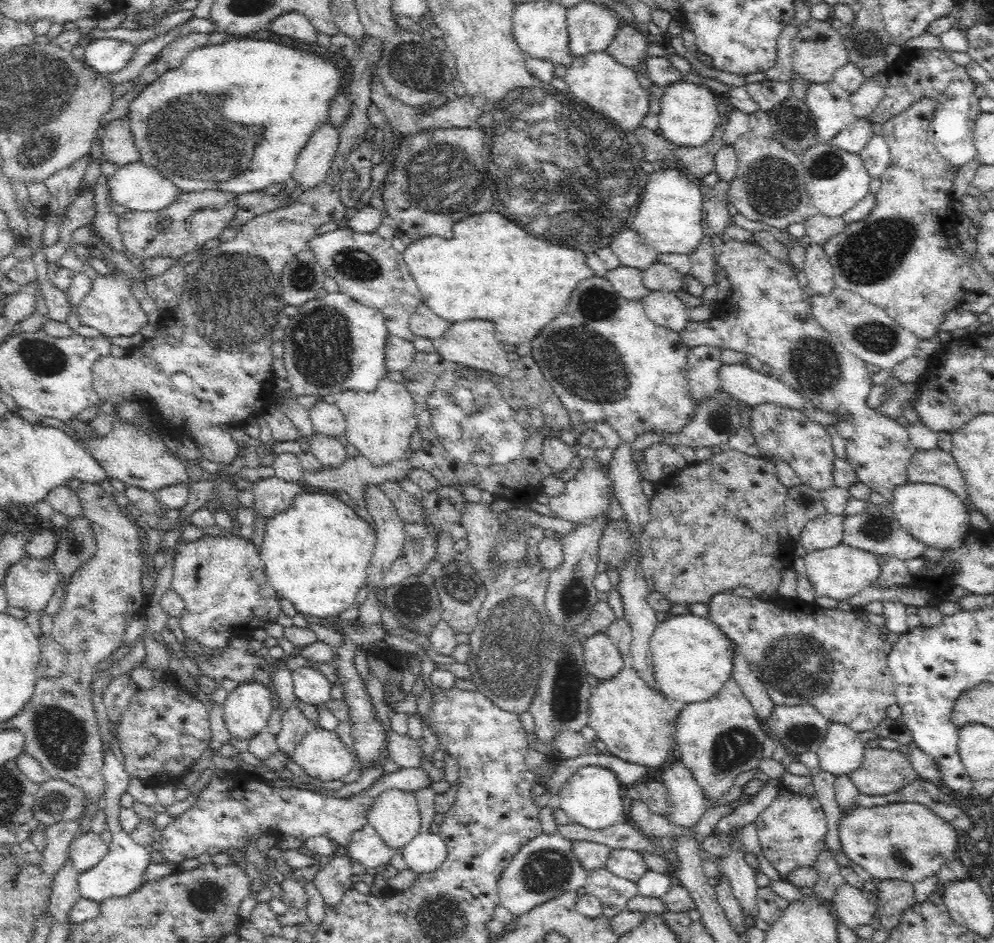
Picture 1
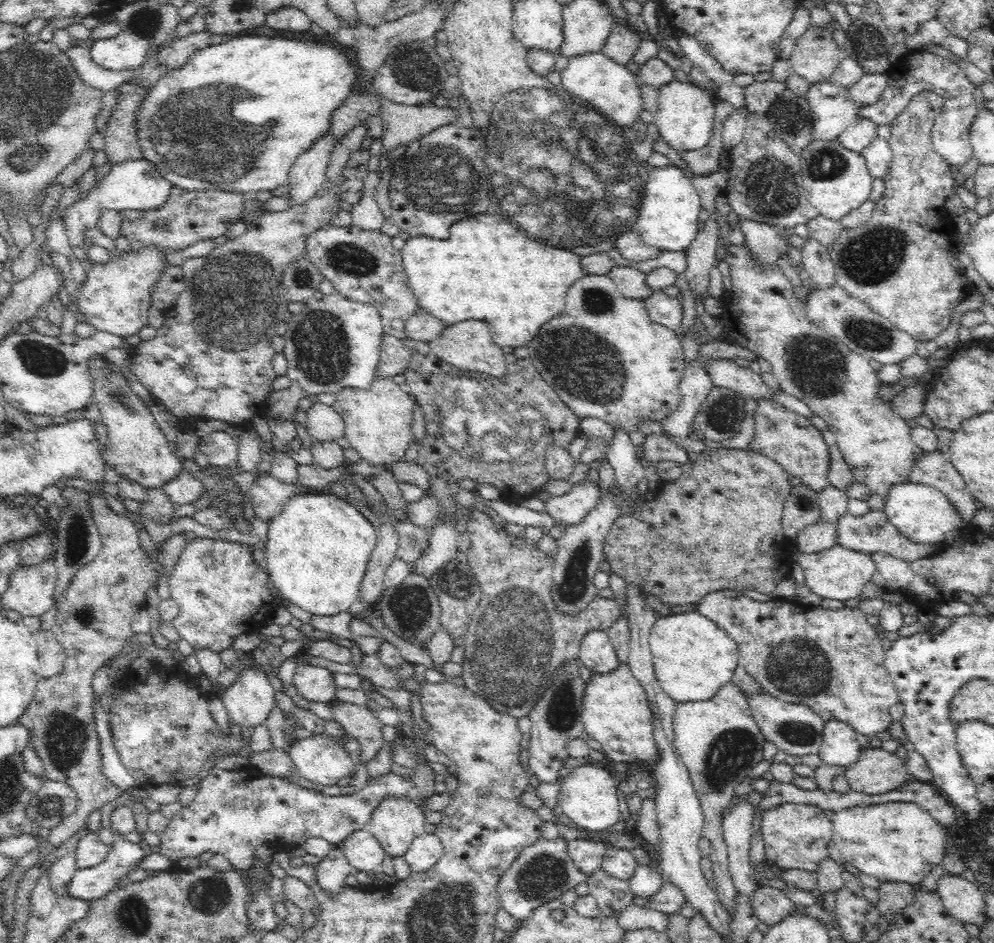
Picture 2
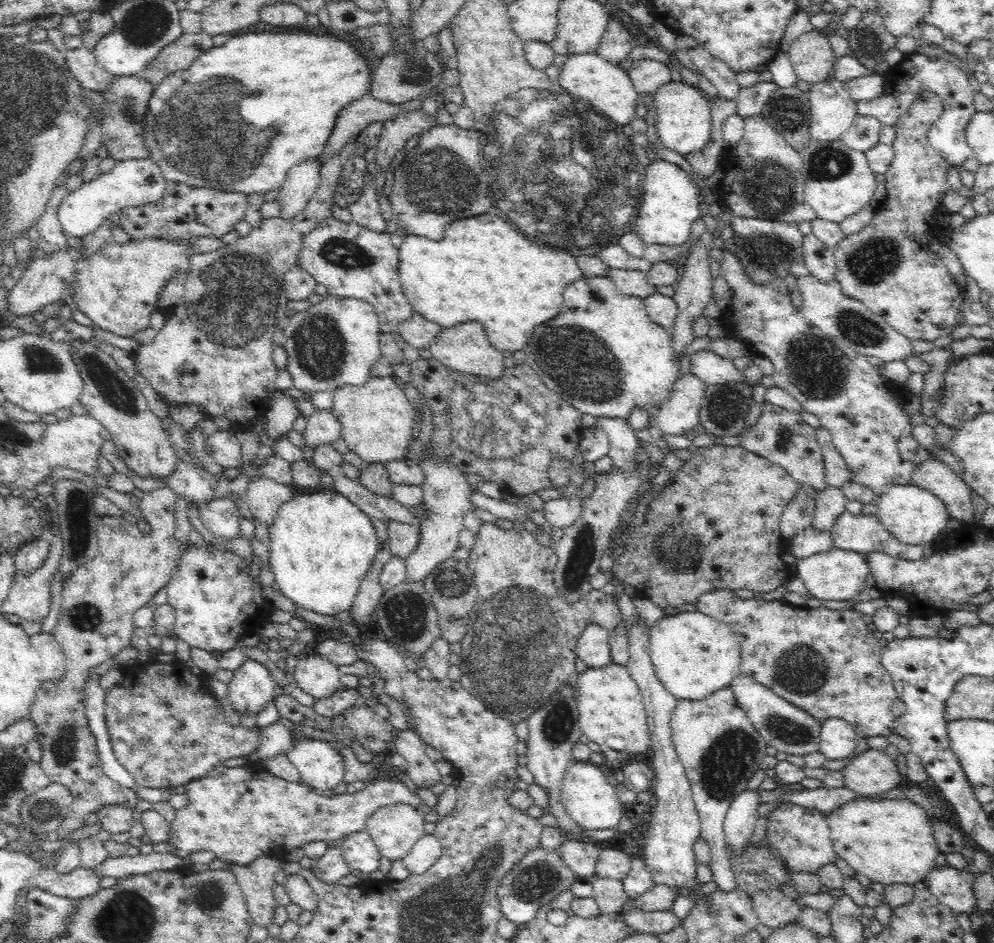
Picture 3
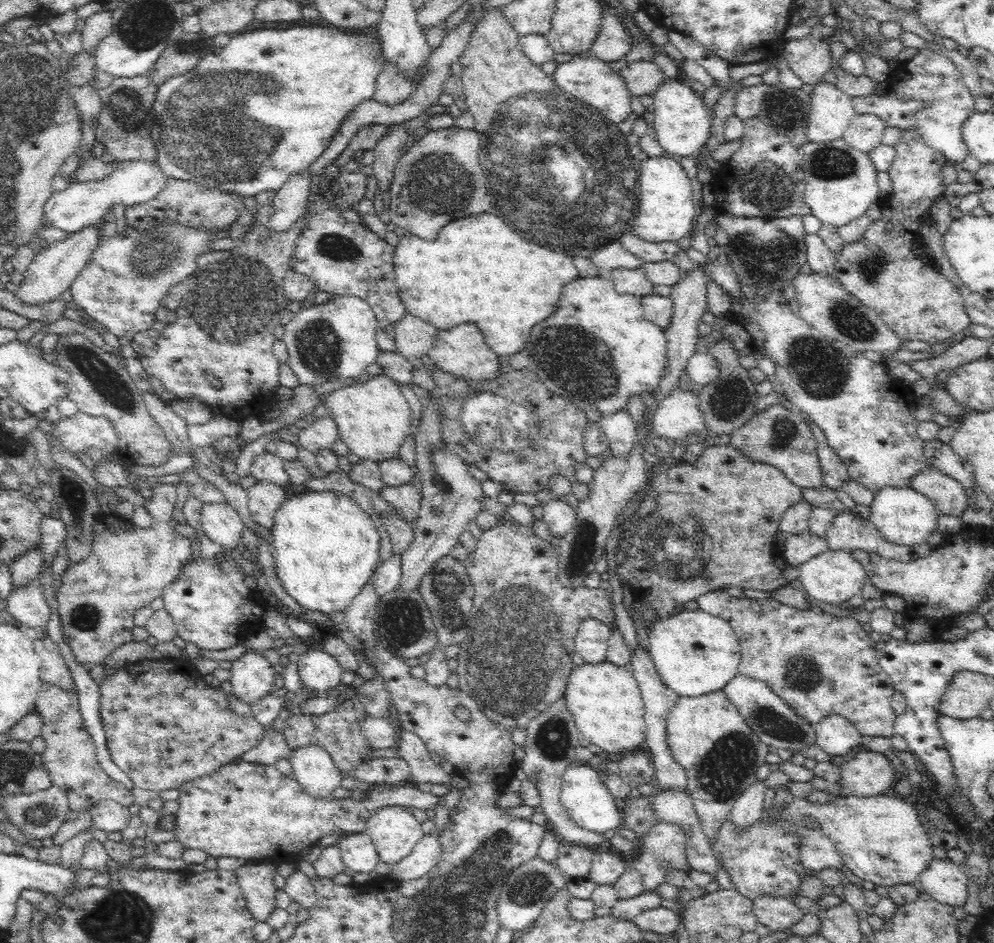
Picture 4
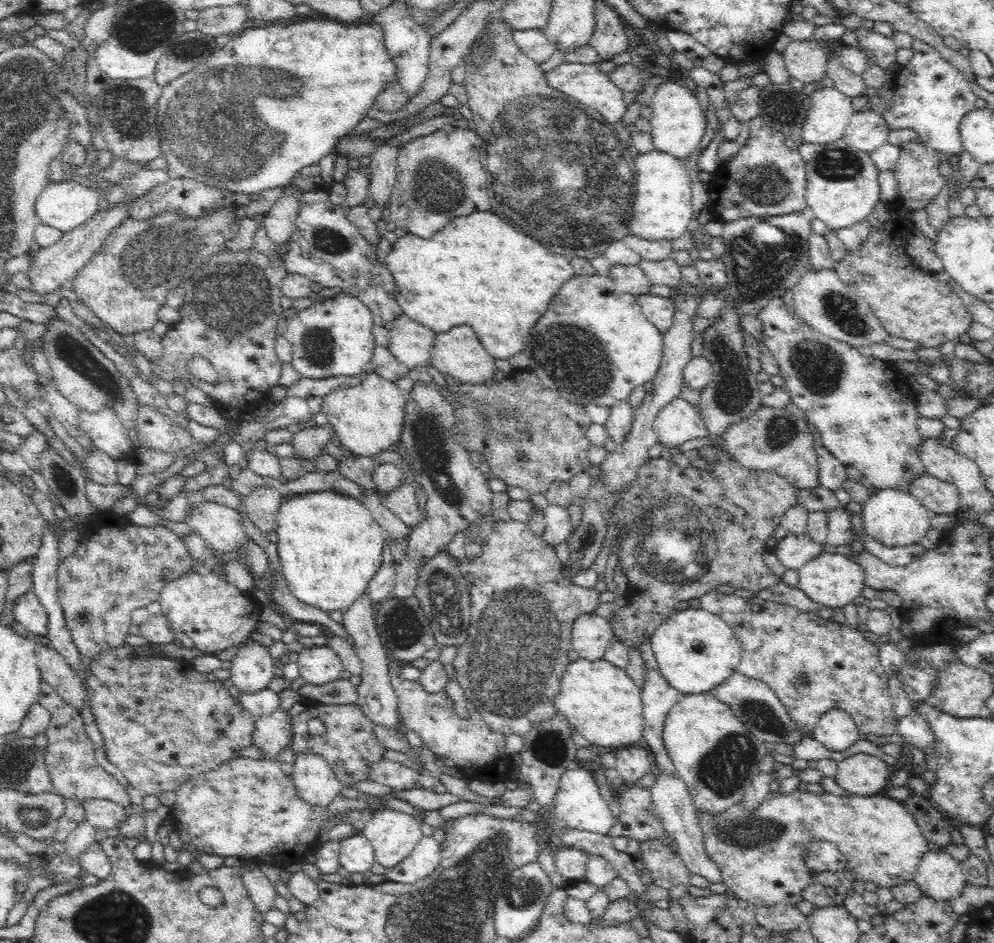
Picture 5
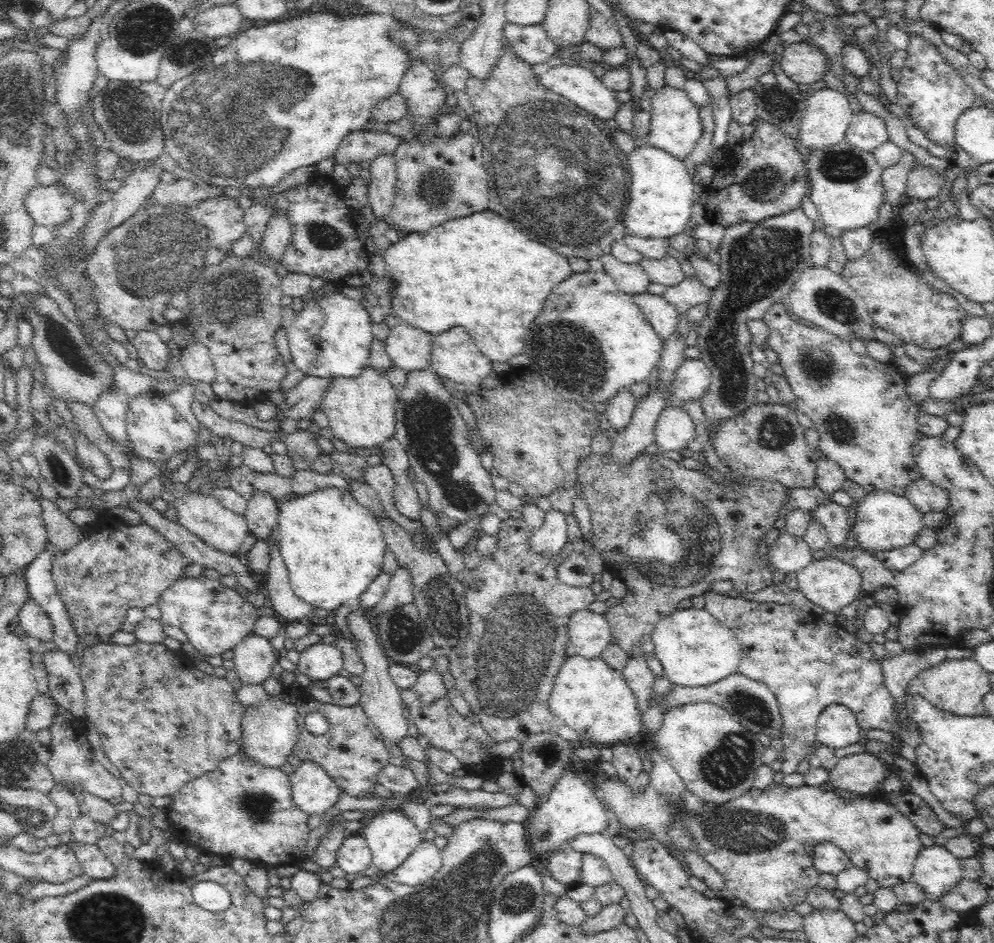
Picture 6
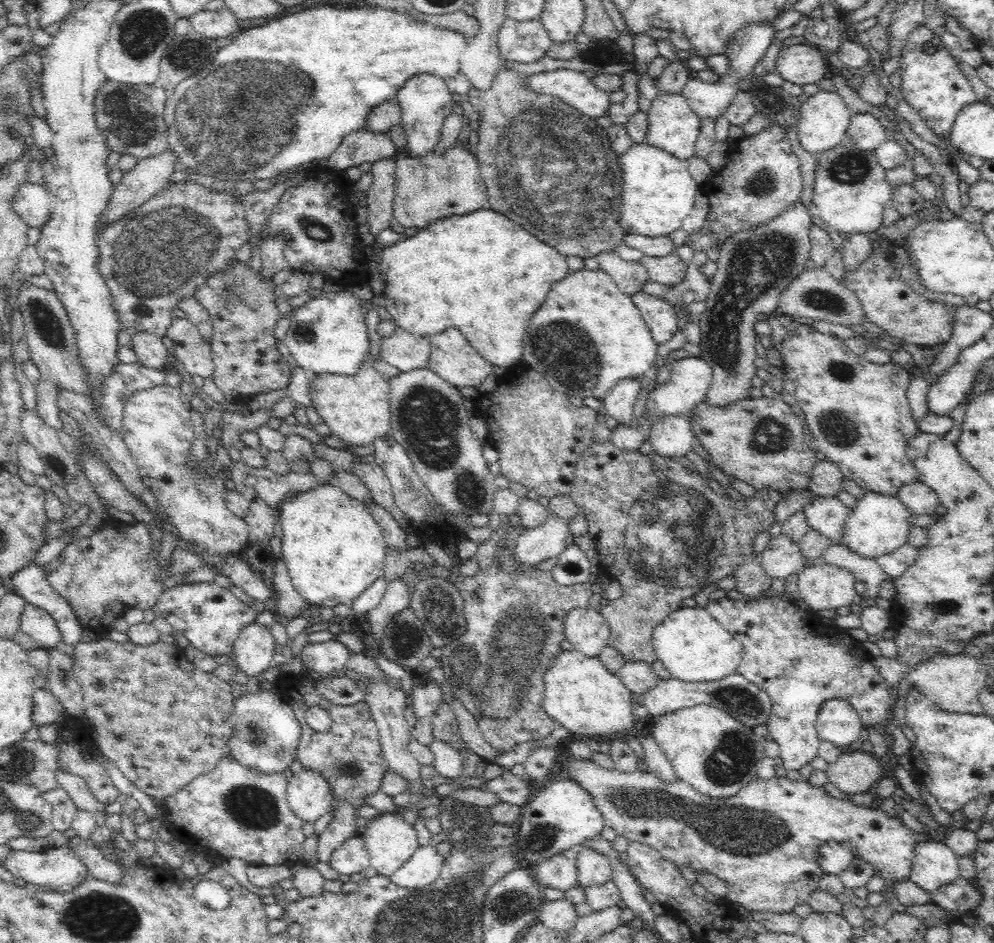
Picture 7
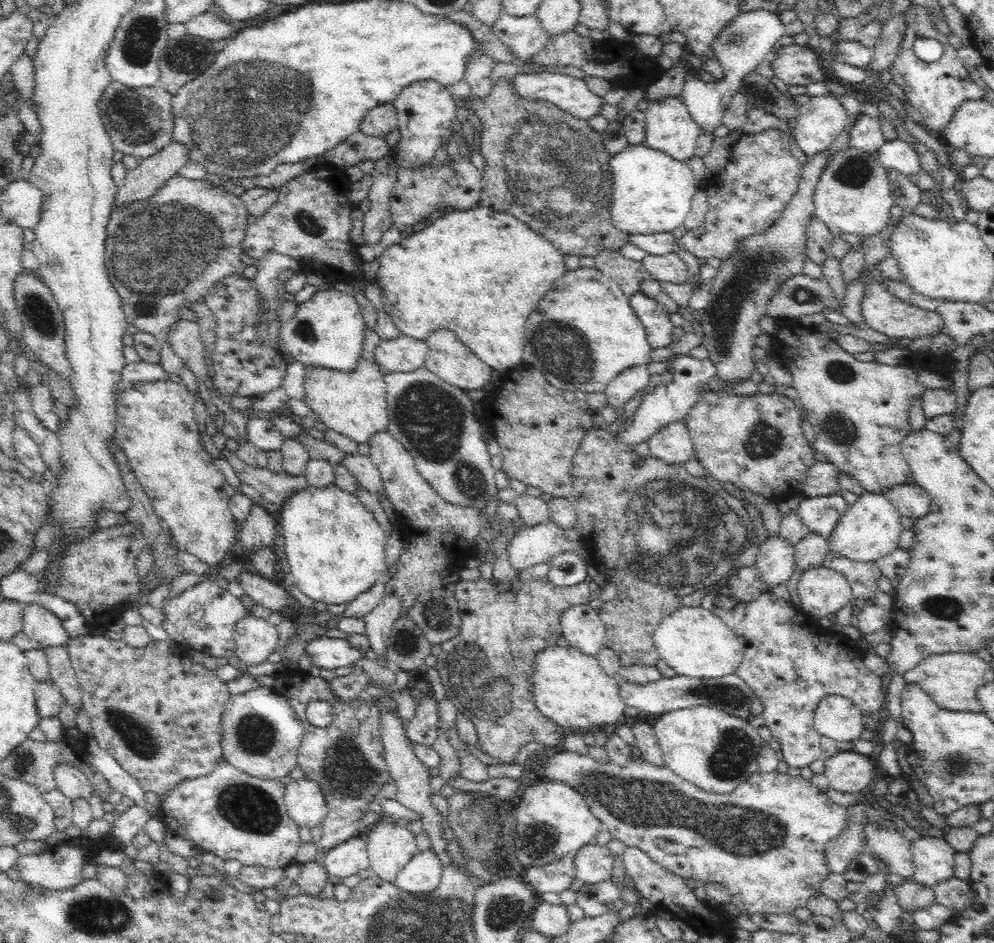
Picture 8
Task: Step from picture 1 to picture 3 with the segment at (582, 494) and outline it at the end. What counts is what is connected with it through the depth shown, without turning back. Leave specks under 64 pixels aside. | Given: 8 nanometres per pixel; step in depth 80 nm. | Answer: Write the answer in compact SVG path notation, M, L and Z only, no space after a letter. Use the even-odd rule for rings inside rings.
M558 498L545 502L542 509L545 516L545 524L548 528L561 528L564 530L572 526L577 518L580 518L583 502L580 498Z

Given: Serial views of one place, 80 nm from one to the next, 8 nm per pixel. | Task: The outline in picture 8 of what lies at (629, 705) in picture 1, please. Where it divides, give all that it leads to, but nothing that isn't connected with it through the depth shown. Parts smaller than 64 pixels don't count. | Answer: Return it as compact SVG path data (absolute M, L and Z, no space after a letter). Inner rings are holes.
M560 645L540 648L528 681L536 709L556 725L588 733L624 723L626 706L618 694L618 678L606 675L596 658L580 649Z

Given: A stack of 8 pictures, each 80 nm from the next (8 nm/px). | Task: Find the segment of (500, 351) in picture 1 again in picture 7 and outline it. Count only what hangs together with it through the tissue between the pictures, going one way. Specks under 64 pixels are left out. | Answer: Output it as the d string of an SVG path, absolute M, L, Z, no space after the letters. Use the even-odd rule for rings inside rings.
M456 328L428 337L431 352L427 369L456 387L482 384L493 366L480 357Z

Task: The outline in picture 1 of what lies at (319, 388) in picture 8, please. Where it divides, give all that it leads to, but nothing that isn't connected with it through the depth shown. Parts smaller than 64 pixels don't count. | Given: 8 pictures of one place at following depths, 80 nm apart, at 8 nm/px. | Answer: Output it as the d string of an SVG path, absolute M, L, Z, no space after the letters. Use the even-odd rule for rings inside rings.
M386 377L378 380L372 392L344 390L335 399L335 405L346 421L344 438L358 449L360 455L374 466L404 461L410 438L417 428L417 415L411 394L403 383L396 383Z

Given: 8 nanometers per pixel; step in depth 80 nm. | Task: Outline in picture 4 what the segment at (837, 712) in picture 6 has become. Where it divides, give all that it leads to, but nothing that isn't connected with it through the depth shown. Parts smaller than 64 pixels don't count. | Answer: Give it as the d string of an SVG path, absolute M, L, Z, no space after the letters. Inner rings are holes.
M829 715L813 727L816 743L830 756L842 756L861 743L862 736L847 717Z

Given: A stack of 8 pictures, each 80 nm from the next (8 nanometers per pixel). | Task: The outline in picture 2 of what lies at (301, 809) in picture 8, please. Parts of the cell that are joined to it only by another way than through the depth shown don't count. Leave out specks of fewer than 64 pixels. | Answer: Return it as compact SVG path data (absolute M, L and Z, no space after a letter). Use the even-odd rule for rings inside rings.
M329 736L296 741L287 754L302 778L323 787L334 786L355 772L350 756Z

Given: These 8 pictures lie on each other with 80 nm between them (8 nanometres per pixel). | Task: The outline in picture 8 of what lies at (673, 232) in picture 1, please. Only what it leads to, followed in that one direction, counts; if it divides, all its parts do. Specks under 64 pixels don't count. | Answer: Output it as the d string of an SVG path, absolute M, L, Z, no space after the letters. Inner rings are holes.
M644 143L628 145L608 160L612 186L608 190L611 224L628 235L674 231L689 216L692 196L698 189L692 170L668 154Z

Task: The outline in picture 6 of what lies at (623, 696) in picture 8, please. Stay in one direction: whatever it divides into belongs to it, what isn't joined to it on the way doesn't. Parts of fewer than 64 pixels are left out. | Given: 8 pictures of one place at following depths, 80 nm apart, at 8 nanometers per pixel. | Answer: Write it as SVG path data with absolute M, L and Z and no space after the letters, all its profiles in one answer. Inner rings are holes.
M734 672L726 678L708 686L680 686L672 684L672 690L658 699L650 698L650 708L659 706L661 710L670 712L674 708L686 706L686 704L698 704L699 702L711 702L715 706L726 710L734 720L742 724L750 733L764 733L770 738L780 738L782 729L782 718L777 708L774 693L761 682L750 680L742 673Z

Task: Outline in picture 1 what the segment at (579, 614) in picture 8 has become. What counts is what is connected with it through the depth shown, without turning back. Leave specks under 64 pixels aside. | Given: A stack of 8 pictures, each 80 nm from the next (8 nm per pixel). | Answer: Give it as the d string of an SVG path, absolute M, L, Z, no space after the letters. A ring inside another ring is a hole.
M596 632L588 636L582 645L582 656L586 670L598 680L610 680L622 670L622 654L612 644L606 632Z

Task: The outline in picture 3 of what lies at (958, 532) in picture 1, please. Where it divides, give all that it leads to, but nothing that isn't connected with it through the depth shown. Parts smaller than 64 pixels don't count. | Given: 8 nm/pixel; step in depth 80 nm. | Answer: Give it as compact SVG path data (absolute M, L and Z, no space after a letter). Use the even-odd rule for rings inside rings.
M890 485L880 497L876 498L875 505L878 523L898 541L919 545L933 543L934 536L940 534L948 526L950 515L944 504L926 489L918 488L916 485Z

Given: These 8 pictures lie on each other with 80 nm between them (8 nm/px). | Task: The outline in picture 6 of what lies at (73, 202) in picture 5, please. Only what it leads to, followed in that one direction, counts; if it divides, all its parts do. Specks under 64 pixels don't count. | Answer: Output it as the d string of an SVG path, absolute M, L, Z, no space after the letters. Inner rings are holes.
M58 185L34 186L24 196L24 207L36 226L46 226L51 230L63 224L71 216L66 203L71 203L68 193Z

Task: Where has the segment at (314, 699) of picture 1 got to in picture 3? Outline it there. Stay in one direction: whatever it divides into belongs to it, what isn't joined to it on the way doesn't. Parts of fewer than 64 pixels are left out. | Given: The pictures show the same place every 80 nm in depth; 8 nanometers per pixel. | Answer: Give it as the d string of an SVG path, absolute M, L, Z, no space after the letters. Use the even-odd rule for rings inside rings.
M314 653L298 659L294 669L295 679L302 692L316 700L330 697L345 688L340 683L341 672L338 667L321 654Z

